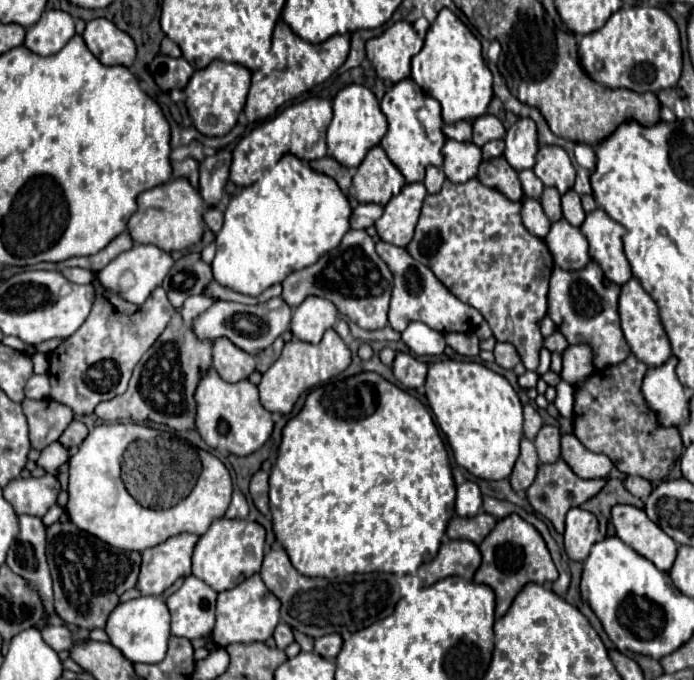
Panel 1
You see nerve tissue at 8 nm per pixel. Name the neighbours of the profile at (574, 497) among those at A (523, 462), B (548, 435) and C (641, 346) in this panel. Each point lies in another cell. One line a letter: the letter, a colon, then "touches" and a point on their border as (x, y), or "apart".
A: touches (534, 478)
B: touches (550, 462)
C: apart

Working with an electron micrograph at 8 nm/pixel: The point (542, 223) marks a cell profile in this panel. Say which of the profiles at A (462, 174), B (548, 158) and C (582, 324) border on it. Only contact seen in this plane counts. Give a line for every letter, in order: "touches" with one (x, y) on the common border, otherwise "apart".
A: apart
B: apart
C: apart

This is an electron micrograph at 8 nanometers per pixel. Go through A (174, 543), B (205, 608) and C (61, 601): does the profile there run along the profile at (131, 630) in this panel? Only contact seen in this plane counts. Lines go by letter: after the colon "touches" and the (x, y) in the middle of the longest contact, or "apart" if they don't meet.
A: touches (151, 594)
B: touches (169, 617)
C: touches (110, 614)

